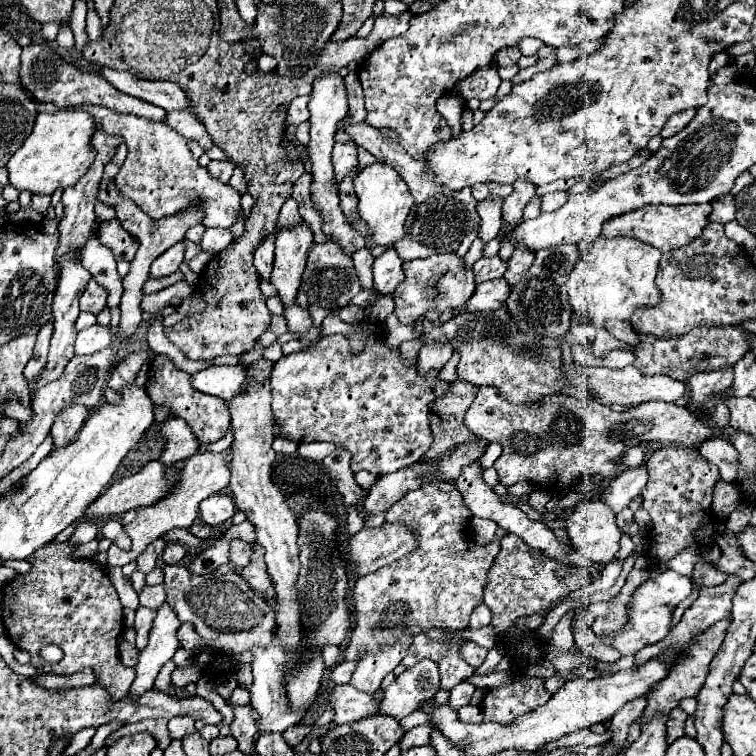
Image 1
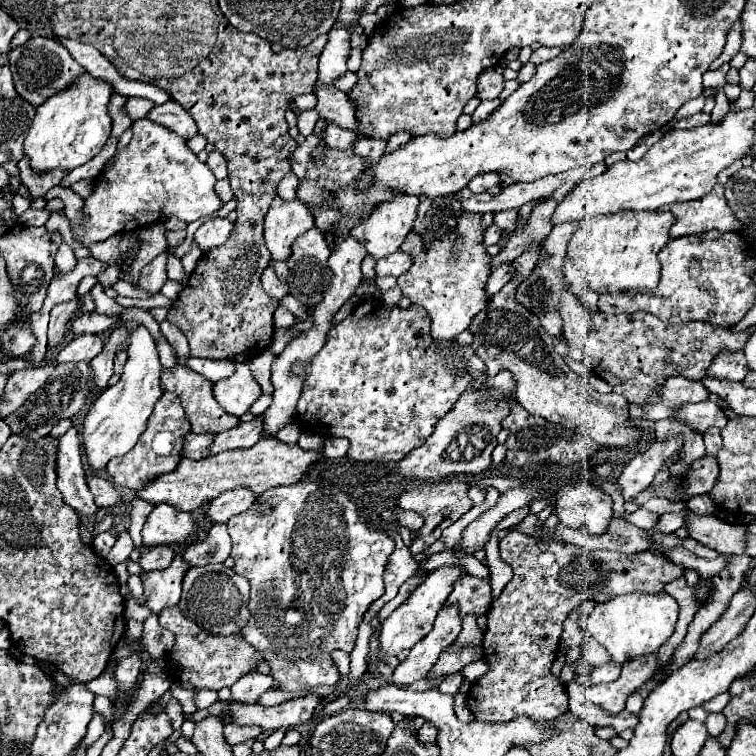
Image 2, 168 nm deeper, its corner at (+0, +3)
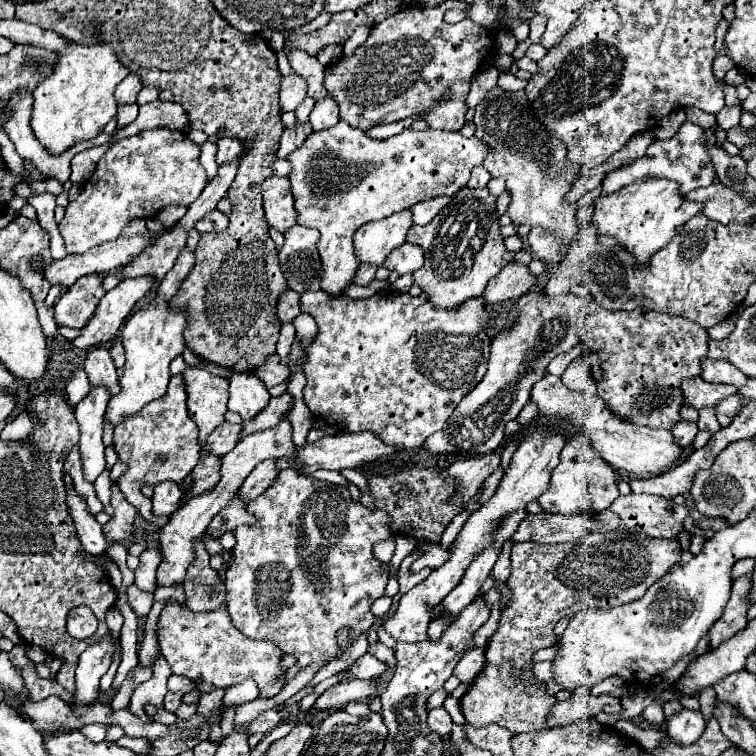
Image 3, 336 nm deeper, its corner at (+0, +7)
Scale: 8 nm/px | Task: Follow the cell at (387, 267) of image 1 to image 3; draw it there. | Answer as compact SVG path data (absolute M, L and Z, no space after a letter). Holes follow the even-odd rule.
M403 243L401 247L393 249L393 253L387 257L383 265L389 271L397 271L399 275L415 273L423 265L423 249L413 243Z

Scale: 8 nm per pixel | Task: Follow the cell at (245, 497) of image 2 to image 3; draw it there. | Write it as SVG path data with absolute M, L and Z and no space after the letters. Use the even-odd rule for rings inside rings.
M275 459L257 463L257 467L255 467L255 469L249 473L249 477L243 481L243 485L241 485L241 489L239 489L239 495L241 495L245 501L255 499L255 497L261 495L269 485L273 485L273 481L277 479L277 475L279 475L279 469L277 469Z

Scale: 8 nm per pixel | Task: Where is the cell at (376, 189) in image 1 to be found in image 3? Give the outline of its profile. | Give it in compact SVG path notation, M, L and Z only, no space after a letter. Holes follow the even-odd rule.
M411 211L393 213L381 221L371 221L355 231L355 257L361 263L383 265L387 255L405 243L407 231L413 225Z

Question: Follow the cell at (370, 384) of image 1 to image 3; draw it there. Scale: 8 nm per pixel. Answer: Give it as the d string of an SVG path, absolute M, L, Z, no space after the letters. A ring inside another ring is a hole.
M305 291L301 295L301 311L315 315L315 321L319 323L319 335L317 339L307 347L307 363L305 363L305 375L307 375L307 385L303 389L303 401L309 407L309 411L313 413L313 417L321 419L323 423L341 429L341 431L373 431L377 433L387 445L395 445L399 449L419 449L425 439L435 433L441 431L447 423L447 419L451 417L453 409L459 405L461 397L465 397L465 393L469 393L469 389L473 389L487 373L487 359L489 359L489 343L491 337L487 333L489 329L489 321L491 321L491 311L485 305L483 297L473 297L473 301L465 301L465 305L461 305L461 309L433 309L429 295L421 293L419 297L411 297L409 293L399 293L399 291L387 291L385 293L377 293L369 299L349 299L345 295L341 297L329 297L323 291Z

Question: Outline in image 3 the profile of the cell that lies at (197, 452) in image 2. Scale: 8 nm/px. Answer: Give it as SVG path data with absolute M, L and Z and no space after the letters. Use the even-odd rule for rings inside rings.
M225 421L221 427L217 427L217 429L209 435L205 449L207 449L209 453L217 453L219 457L223 457L223 455L229 453L229 451L237 445L237 441L241 439L241 429L243 429L241 423L235 425L235 423L227 423L227 421Z

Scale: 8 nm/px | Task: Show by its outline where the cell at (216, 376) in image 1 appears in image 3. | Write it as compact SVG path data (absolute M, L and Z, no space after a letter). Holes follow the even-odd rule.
M233 373L229 381L229 411L241 415L243 421L251 421L265 409L271 395L263 381L253 373Z

